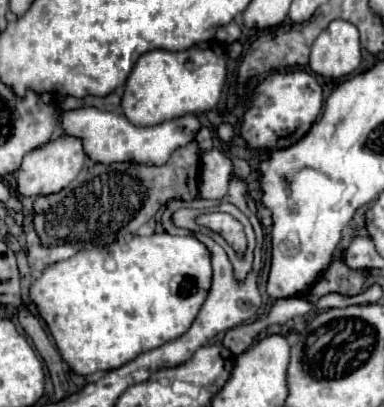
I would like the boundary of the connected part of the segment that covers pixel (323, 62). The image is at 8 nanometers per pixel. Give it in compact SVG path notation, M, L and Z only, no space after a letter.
M332 21L310 49L310 69L322 77L344 77L362 61L358 29L348 21Z

